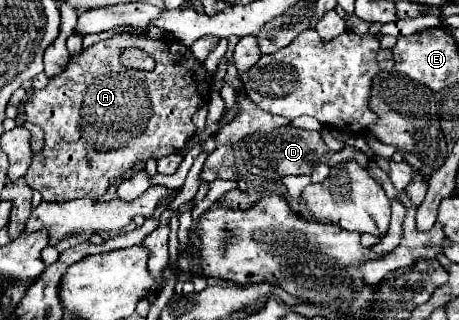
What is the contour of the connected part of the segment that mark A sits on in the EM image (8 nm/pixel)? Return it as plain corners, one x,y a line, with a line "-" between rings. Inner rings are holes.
115,34
109,40
101,40
85,48
83,54
71,58
63,72
53,76
43,90
35,90
31,98
25,100
25,120
41,126
45,132
45,148
33,154
25,180
45,202
67,202
77,198
99,200
107,188
123,180
135,164
181,152
195,134
191,116
209,102
211,90
213,78
207,74
203,62
195,60
191,50
177,40
153,40
133,34
-
127,46
145,46
145,52
151,52
157,62
155,70
135,72
133,68
119,66
119,54

